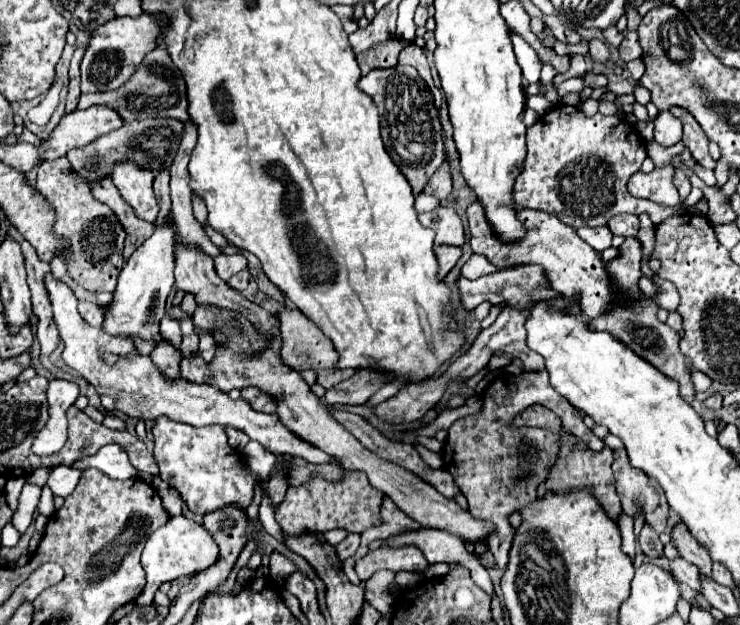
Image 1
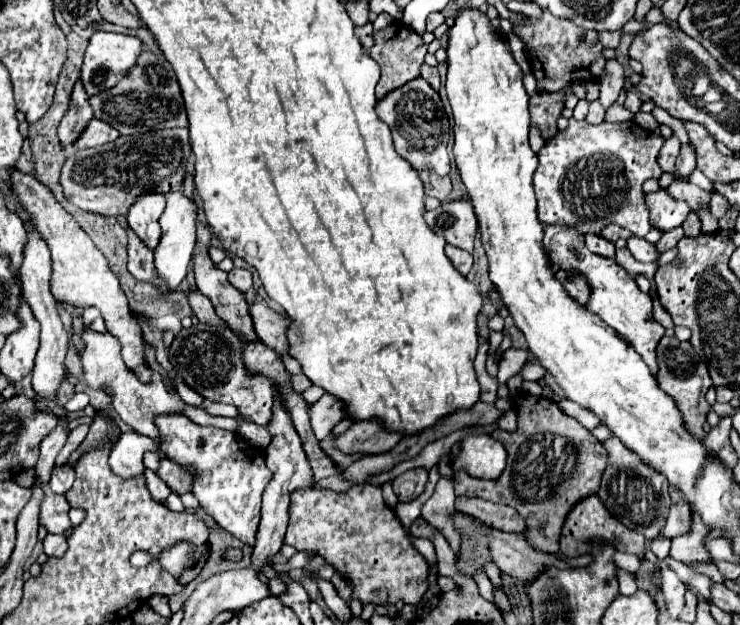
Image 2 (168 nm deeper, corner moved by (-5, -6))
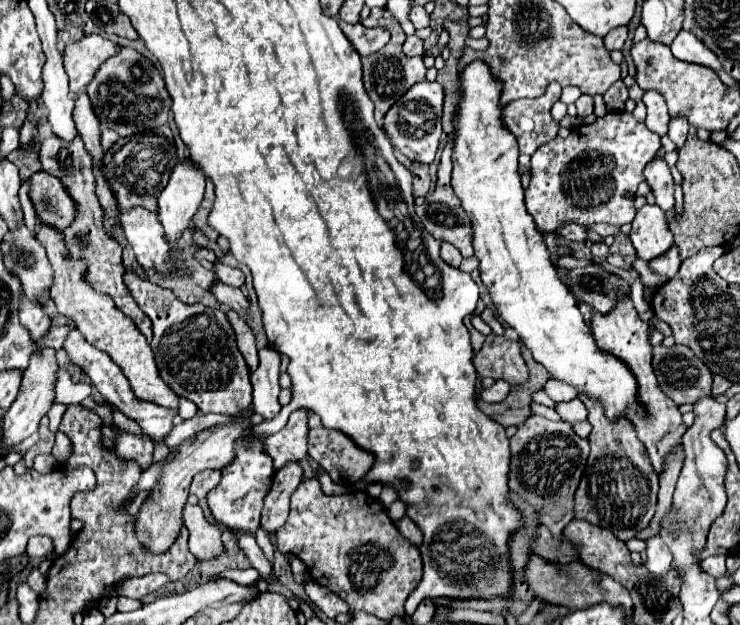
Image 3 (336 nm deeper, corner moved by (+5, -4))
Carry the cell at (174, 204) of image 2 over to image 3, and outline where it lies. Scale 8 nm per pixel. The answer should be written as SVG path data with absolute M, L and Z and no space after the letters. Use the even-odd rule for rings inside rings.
M180 162L168 186L158 196L158 222L164 228L164 238L170 246L170 256L174 246L182 238L184 230L190 226L204 196L204 174L192 168L190 162Z

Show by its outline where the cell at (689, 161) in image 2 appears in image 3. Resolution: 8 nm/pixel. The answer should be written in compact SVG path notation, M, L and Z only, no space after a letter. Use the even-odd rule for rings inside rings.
M672 118L670 120L670 130L668 130L668 138L676 144L676 150L680 150L686 142L686 132L688 132L688 120L684 118Z

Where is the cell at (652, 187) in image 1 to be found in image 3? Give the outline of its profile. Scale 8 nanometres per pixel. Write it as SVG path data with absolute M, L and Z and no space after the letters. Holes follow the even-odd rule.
M644 204L636 212L636 218L632 220L630 240L638 256L646 262L664 254L672 246L674 238L672 238L666 214L662 212L660 206Z

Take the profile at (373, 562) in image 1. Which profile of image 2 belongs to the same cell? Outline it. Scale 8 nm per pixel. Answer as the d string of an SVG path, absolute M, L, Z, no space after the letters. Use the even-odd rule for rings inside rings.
M296 490L290 500L290 522L284 544L322 556L342 578L352 582L352 598L362 606L390 606L398 600L418 604L428 590L430 568L424 556L412 546L394 510L382 506L382 502L384 500L374 498L374 494L346 498L346 494L332 490ZM378 506L382 506L382 510L378 510ZM378 526L382 526L382 534L378 534Z

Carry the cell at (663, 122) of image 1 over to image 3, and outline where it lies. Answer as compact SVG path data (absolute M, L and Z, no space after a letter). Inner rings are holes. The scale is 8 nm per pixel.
M656 154L644 168L644 178L650 184L654 196L656 196L656 204L668 212L674 208L674 182L672 182L672 174L670 168L664 160L662 154Z

